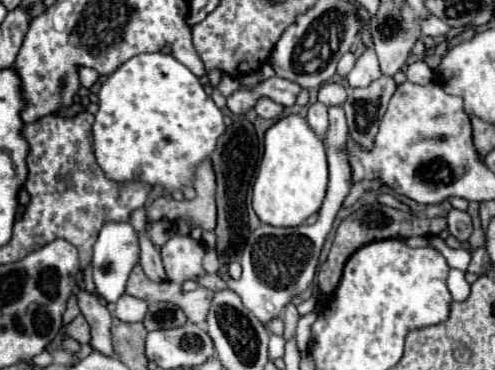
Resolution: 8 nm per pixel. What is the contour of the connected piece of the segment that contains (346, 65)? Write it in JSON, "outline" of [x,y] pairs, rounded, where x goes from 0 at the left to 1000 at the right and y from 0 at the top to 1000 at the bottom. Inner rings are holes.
{"outline":[[[699,141],[699,146],[687,157],[687,168],[683,168],[683,205],[691,205],[691,211],[695,211],[695,205],[711,189],[715,168],[719,168],[715,146],[711,146],[711,141]]]}

